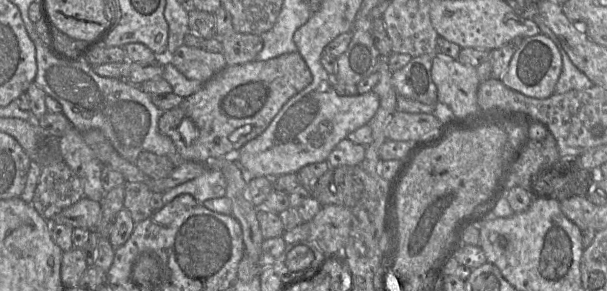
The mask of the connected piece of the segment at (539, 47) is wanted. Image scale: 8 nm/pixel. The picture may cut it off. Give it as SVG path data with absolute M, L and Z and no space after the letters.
M540 33L523 38L516 49L507 71L502 75L502 83L510 89L526 96L544 99L554 94L555 86L562 71L562 57L553 41Z

